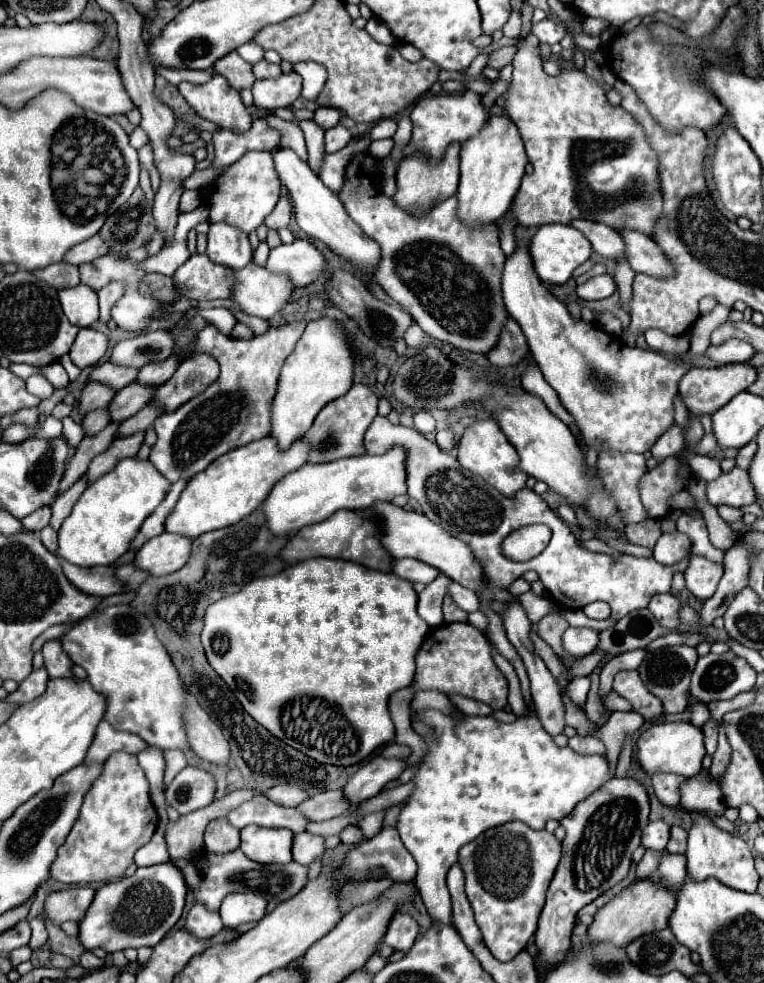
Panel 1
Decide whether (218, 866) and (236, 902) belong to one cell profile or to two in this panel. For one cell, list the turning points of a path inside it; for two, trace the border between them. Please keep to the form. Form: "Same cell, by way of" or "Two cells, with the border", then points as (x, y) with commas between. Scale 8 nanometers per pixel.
Two cells, with the border (219, 912), (223, 899), (227, 897), (228, 894), (231, 893), (256, 893), (257, 895), (264, 897), (264, 900), (268, 902)

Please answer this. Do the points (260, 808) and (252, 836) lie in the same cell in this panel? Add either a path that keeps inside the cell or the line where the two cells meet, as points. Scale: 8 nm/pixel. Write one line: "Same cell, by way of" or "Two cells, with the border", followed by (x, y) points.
Two cells, with the border (240, 830), (247, 828), (249, 825), (258, 825), (261, 827), (268, 828), (287, 828), (296, 834)

